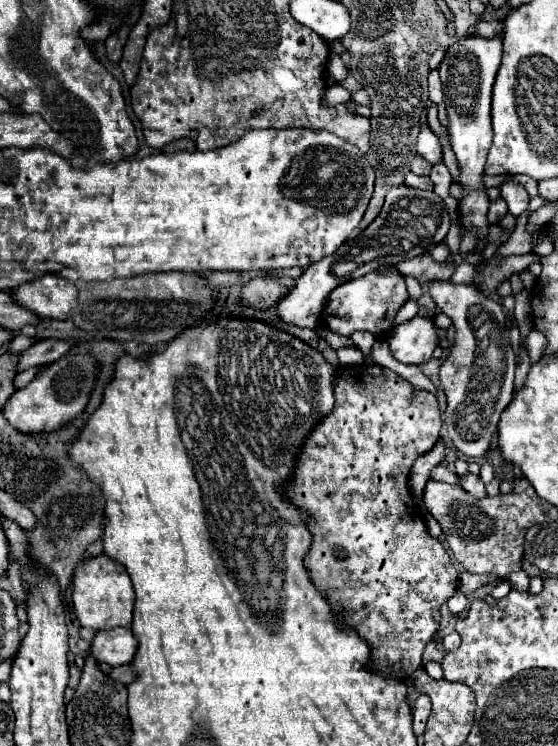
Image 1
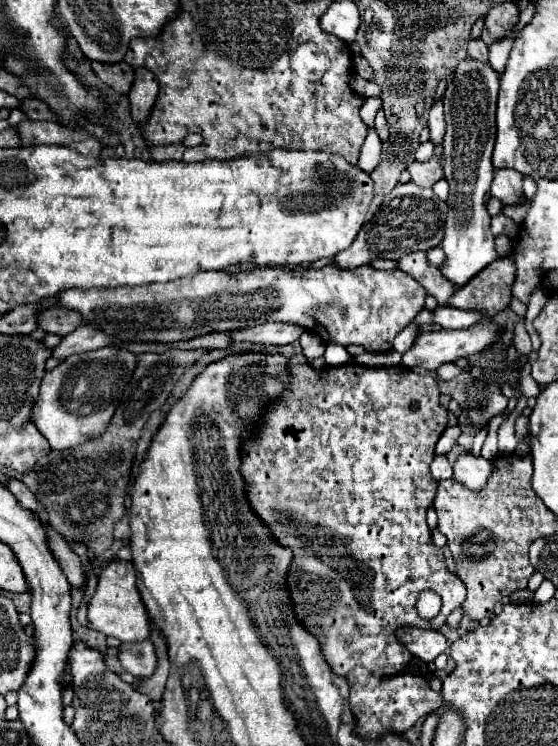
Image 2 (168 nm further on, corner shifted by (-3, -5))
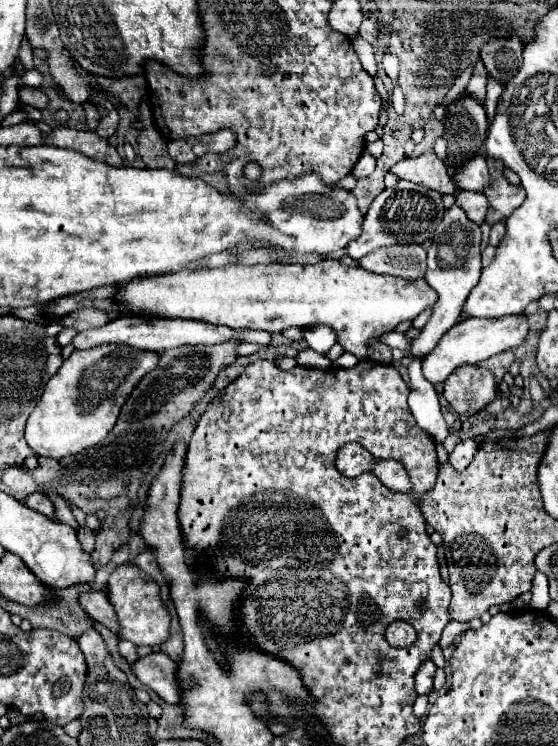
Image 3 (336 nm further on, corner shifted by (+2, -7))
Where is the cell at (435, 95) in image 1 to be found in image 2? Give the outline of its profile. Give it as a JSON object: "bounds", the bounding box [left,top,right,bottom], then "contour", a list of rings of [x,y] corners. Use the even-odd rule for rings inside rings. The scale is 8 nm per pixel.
{"bounds":[429,103,445,143],"contour":[[[435,103],[429,109],[429,141],[431,143],[443,143],[445,135],[445,121],[443,121],[443,105]]]}

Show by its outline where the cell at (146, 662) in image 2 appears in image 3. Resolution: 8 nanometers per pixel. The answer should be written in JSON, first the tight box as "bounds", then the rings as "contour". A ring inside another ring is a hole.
{"bounds":[132,653,180,703],"contour":[[[150,653],[132,663],[132,673],[152,691],[156,691],[166,703],[180,703],[176,693],[176,663],[166,653]]]}

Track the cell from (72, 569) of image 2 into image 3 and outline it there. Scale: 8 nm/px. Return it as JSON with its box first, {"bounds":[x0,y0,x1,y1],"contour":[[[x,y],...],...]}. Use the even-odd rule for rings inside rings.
{"bounds":[78,591,116,633],"contour":[[[82,591],[78,595],[78,603],[92,619],[104,623],[108,629],[116,633],[116,613],[112,611],[112,605],[108,605],[108,597],[104,591]]]}

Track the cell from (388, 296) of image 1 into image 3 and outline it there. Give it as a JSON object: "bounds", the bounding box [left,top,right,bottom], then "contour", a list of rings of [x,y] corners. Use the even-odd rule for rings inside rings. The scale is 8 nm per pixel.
{"bounds":[114,259,436,361],"contour":[[[324,259],[316,265],[288,265],[288,263],[268,263],[268,265],[224,265],[218,269],[182,269],[176,273],[160,277],[144,277],[116,287],[114,303],[124,307],[128,315],[148,315],[156,319],[192,319],[210,325],[226,325],[232,329],[262,329],[270,333],[282,333],[290,327],[312,329],[326,325],[336,333],[338,343],[360,361],[368,359],[370,341],[390,333],[398,323],[416,319],[426,307],[436,303],[436,291],[420,281],[404,281],[400,277],[370,273],[360,267],[340,265],[336,259]]]}

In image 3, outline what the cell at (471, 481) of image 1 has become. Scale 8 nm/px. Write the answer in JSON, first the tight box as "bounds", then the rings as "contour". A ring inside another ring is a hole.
{"bounds":[450,439,478,471],"contour":[[[466,439],[466,441],[460,441],[456,447],[454,447],[454,451],[450,453],[450,465],[456,469],[456,471],[464,471],[468,465],[470,465],[470,461],[472,461],[472,457],[474,457],[474,453],[478,451],[478,443],[474,441],[474,439]]]}

